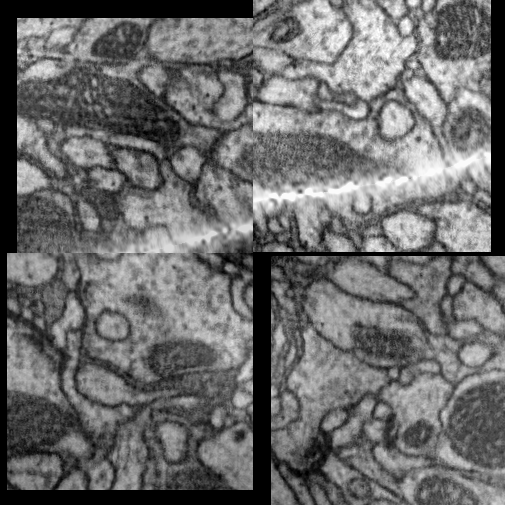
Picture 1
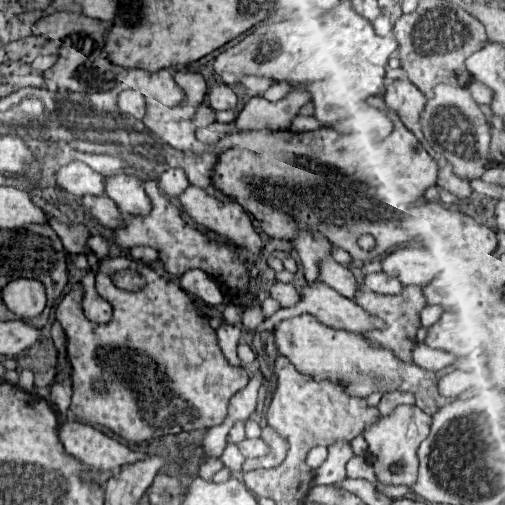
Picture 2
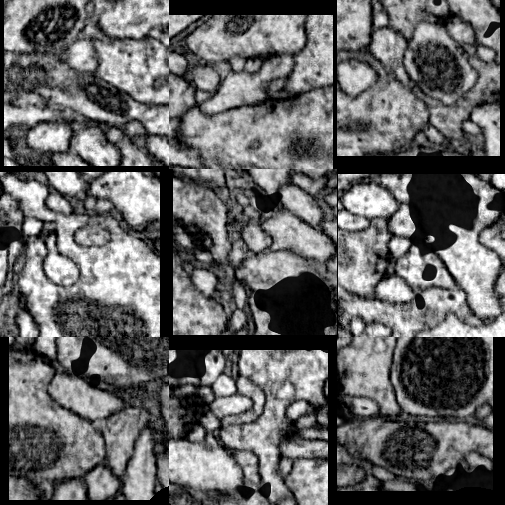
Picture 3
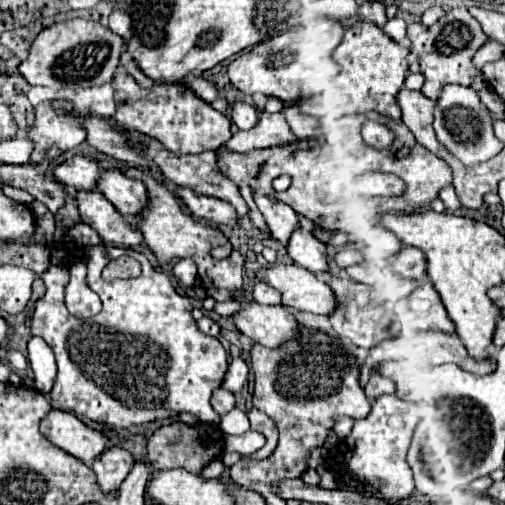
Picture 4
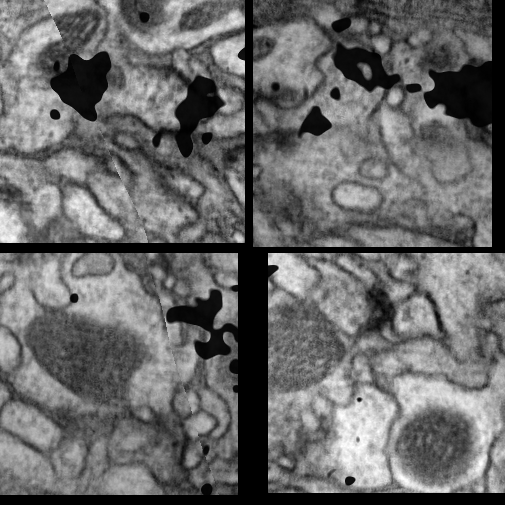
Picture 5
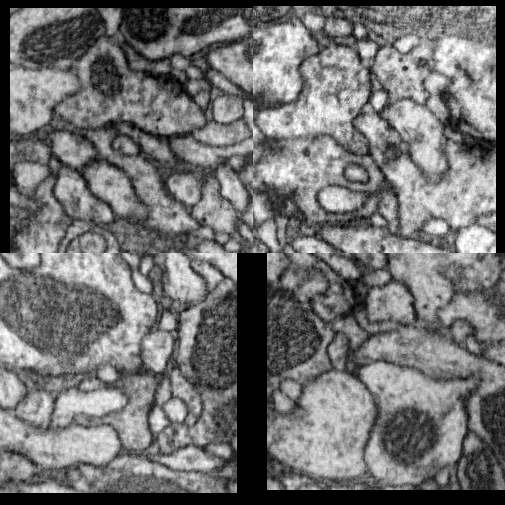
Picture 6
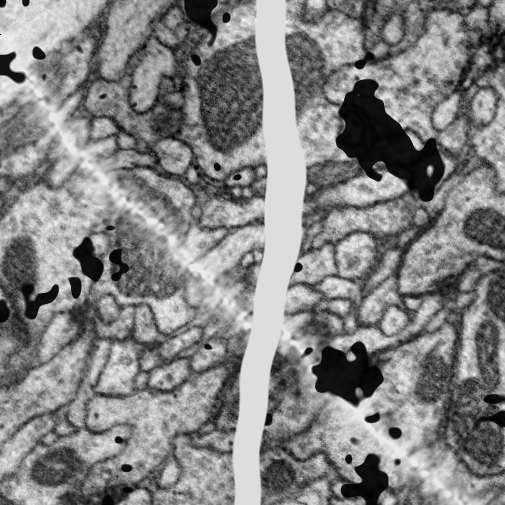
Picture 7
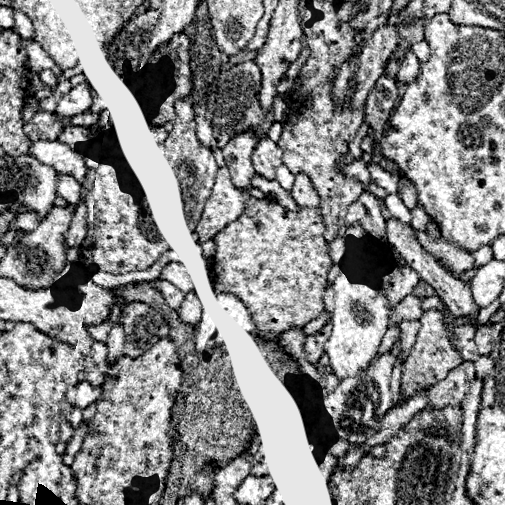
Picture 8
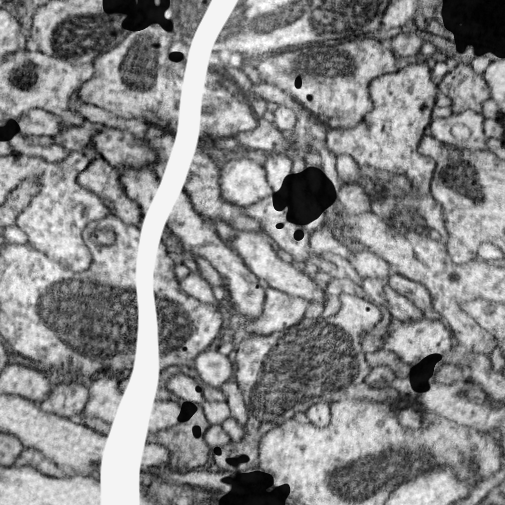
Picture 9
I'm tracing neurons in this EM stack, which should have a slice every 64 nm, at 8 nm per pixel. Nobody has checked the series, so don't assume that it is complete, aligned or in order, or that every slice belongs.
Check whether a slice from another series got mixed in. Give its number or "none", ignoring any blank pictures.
8

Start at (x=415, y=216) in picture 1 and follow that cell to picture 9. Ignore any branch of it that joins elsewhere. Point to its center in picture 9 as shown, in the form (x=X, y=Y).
(x=368, y=265)

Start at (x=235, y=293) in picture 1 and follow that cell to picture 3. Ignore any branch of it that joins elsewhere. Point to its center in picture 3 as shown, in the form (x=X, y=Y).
(x=205, y=281)

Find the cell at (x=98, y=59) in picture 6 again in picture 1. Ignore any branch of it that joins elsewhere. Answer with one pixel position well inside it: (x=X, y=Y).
(x=194, y=89)

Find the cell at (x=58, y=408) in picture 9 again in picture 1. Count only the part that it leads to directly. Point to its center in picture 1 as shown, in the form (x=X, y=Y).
(x=128, y=454)

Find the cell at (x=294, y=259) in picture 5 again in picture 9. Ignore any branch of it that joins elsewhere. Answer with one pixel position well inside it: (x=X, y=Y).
(x=258, y=255)

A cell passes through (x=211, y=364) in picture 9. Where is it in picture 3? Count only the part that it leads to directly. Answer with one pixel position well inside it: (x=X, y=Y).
(x=237, y=323)

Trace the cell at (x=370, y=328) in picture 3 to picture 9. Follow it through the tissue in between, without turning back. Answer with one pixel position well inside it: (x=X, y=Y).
(x=378, y=374)

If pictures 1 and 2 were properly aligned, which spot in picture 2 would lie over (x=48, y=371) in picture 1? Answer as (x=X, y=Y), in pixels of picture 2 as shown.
(x=39, y=434)

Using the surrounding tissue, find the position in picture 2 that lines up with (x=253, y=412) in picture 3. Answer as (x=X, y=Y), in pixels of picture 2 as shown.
(x=279, y=459)

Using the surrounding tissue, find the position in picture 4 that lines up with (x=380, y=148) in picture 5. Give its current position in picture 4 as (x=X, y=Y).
(x=402, y=133)

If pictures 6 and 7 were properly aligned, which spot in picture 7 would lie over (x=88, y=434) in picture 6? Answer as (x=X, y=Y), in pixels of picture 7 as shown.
(x=121, y=57)

